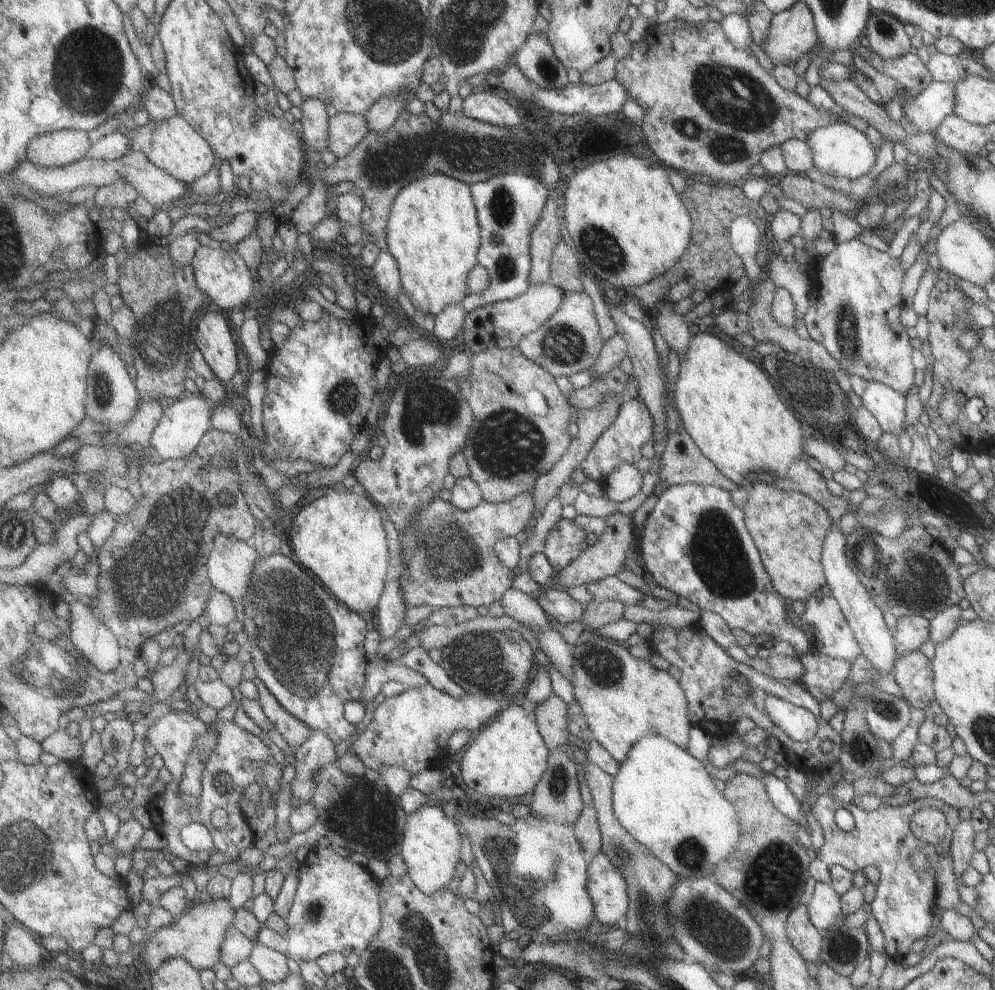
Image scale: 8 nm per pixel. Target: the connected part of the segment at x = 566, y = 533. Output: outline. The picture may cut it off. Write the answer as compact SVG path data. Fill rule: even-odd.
M565 518L549 532L547 544L545 544L545 548L543 548L543 553L556 571L568 567L569 564L572 564L587 548L589 548L589 545L587 545L585 541L587 534L588 533L581 528L580 525L577 525L574 519L565 520Z

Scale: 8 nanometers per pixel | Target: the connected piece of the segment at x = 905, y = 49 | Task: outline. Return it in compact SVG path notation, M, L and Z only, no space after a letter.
M871 11L863 35L869 41L870 51L881 60L893 60L897 56L909 53L910 29L895 16Z

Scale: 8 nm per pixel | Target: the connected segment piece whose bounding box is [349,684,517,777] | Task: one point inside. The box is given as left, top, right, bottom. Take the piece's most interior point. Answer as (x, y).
(410, 730)

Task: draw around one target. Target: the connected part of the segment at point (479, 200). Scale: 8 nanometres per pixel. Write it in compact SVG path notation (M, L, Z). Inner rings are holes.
M507 172L472 186L481 228L481 249L477 264L489 272L490 283L481 294L468 295L461 306L466 314L485 304L516 299L530 288L532 234L543 218L551 190L533 174Z

